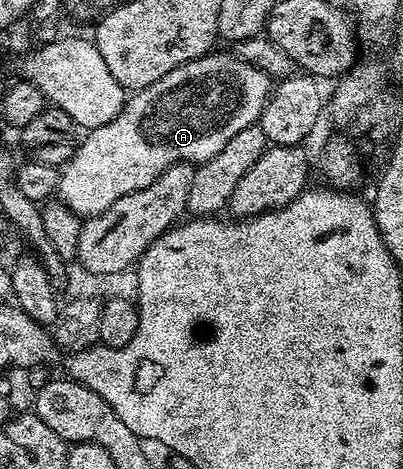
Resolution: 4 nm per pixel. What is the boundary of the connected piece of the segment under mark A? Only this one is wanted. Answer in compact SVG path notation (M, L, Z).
M210 52L201 58L191 60L155 80L147 88L130 93L125 99L125 107L107 124L88 131L74 149L69 162L60 167L57 194L71 212L82 219L93 218L97 214L107 212L115 200L123 200L123 196L131 196L131 192L139 192L139 188L147 188L167 168L177 162L200 164L211 160L219 152L223 152L223 144L231 140L243 128L254 125L260 119L265 103L270 101L269 75L263 73L238 58L232 52L217 54Z

